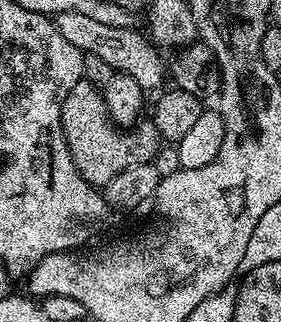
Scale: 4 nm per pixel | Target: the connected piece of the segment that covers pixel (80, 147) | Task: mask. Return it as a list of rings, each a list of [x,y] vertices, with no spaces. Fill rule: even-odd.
[[[84,78],[79,79],[65,97],[61,107],[61,127],[73,165],[77,165],[77,173],[100,189],[113,181],[121,169],[152,162],[161,146],[159,133],[151,121],[140,121],[126,129],[116,127],[107,111],[102,90]]]

